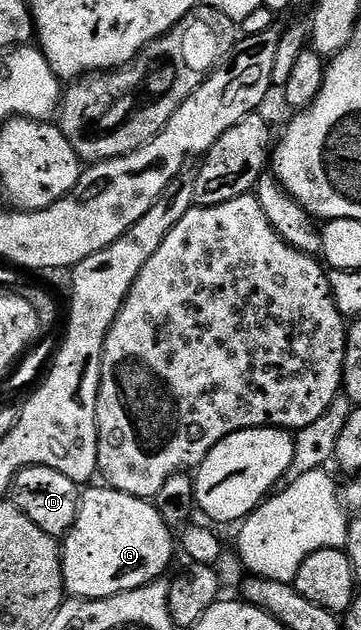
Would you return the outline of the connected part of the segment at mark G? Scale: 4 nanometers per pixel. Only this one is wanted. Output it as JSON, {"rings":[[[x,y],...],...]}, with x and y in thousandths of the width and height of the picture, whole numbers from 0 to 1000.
{"rings":[[[296,770],[274,771],[247,771],[224,784],[216,821],[172,857],[177,935],[202,951],[291,951],[368,938],[446,917],[457,911],[454,905],[476,894],[482,844],[460,833],[429,797],[319,779]]]}

